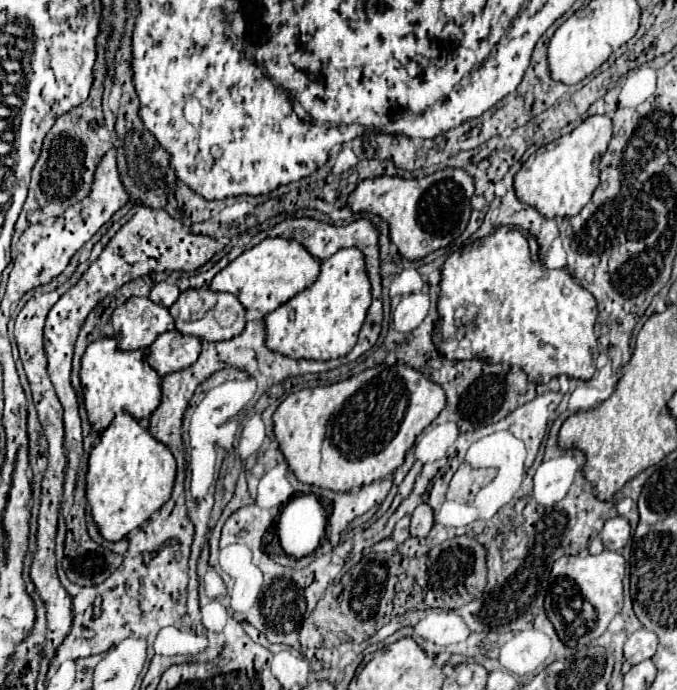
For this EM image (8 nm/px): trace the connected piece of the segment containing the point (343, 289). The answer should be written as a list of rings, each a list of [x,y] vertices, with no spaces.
[[[340,249],[330,259],[322,261],[320,277],[312,287],[266,315],[266,345],[294,359],[328,361],[344,357],[358,341],[370,303],[372,285],[366,273],[364,253],[360,249]]]

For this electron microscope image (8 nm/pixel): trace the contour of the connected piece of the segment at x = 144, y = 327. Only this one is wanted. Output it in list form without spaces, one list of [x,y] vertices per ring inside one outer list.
[[[130,297],[112,313],[112,325],[118,331],[120,349],[146,349],[156,337],[174,329],[174,317],[146,297]]]

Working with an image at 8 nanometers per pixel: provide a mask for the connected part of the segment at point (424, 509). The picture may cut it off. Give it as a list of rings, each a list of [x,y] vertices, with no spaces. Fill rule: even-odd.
[[[428,503],[418,505],[416,511],[412,513],[412,523],[410,523],[412,537],[428,537],[432,527],[434,527],[434,509]]]

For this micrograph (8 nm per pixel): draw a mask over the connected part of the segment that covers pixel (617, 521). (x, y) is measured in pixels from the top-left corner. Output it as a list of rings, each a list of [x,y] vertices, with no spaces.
[[[616,515],[616,517],[608,519],[604,523],[604,529],[602,529],[600,537],[602,537],[602,543],[604,543],[606,549],[620,551],[630,539],[630,523],[628,523],[628,519],[622,517],[622,515]]]

